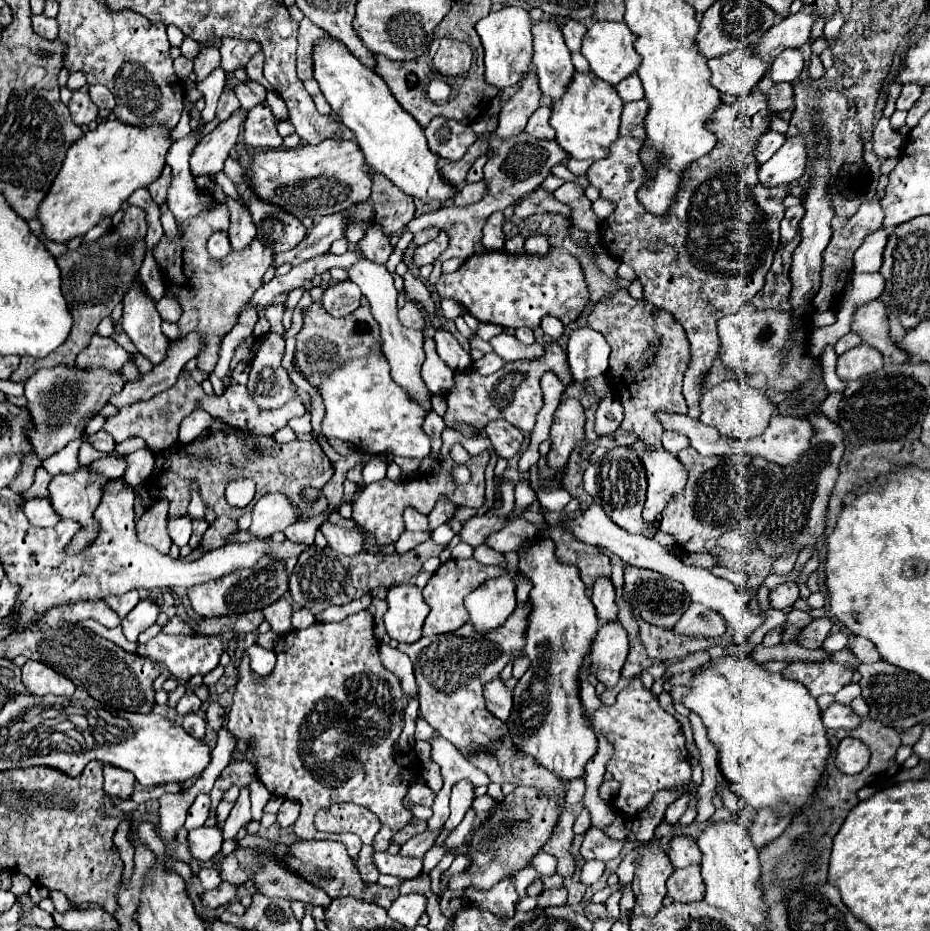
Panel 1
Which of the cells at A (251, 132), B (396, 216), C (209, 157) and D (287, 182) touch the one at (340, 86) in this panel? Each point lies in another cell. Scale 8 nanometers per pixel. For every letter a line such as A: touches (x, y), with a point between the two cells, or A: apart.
A: apart
B: touches (392, 183)
C: apart
D: touches (362, 153)

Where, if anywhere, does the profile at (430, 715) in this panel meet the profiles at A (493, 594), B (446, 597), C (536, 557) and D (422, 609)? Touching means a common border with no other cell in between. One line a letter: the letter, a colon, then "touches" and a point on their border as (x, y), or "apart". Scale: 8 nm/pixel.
A: touches (493, 629)
B: touches (446, 632)
C: touches (527, 625)
D: touches (412, 642)

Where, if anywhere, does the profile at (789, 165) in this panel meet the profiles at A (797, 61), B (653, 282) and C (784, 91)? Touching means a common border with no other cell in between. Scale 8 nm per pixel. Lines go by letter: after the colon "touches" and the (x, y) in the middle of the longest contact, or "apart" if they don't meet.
A: apart
B: touches (766, 184)
C: apart

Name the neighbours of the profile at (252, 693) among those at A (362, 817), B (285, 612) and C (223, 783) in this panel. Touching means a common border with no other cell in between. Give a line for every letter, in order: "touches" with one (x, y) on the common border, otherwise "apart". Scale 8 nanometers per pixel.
A: touches (348, 831)
B: touches (285, 632)
C: touches (246, 761)

